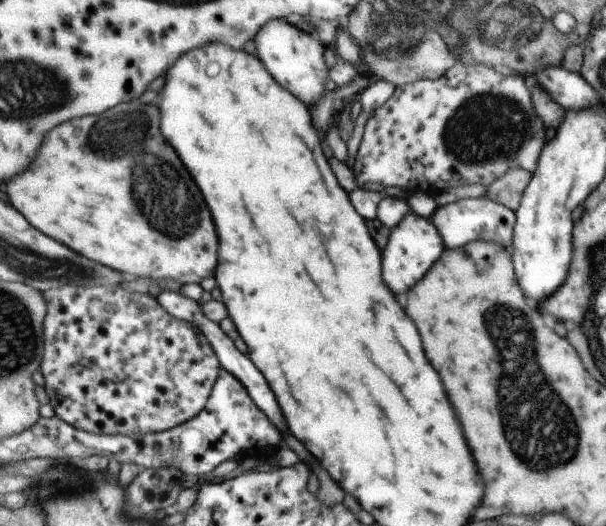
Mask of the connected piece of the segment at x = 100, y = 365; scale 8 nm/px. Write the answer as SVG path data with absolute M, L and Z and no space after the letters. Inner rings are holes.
M66 284L64 287L51 289L43 294L47 299L47 317L44 322L45 350L40 371L45 380L45 393L49 397L49 405L53 408L54 415L60 416L66 423L74 427L93 434L133 436L172 429L195 418L207 406L207 401L221 374L221 361L202 329L188 320L181 320L172 315L172 312L168 311L163 303L160 303L157 295L138 293L126 288L123 289L121 286L115 291L112 288L86 287L80 284Z

